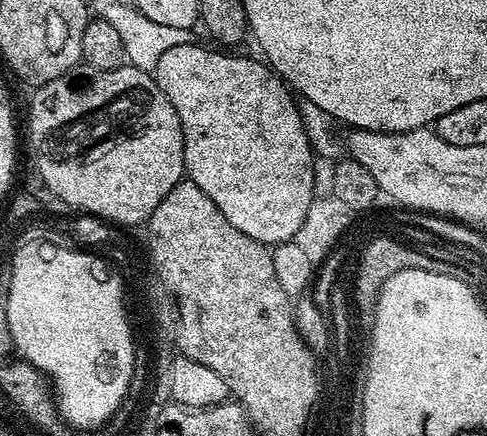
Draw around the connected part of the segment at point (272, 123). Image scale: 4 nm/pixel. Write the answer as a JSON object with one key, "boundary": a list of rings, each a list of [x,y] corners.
{"boundary":[[[197,42],[192,45],[175,46],[172,50],[165,51],[152,71],[155,82],[168,98],[168,102],[172,102],[172,106],[180,118],[180,126],[184,134],[185,175],[193,184],[200,186],[200,190],[204,190],[204,194],[208,194],[208,198],[212,198],[212,202],[216,202],[216,210],[220,210],[220,214],[224,214],[224,218],[228,218],[228,222],[232,222],[232,226],[236,226],[236,230],[248,234],[248,238],[267,246],[282,244],[286,240],[293,240],[294,235],[300,230],[301,224],[305,220],[305,215],[308,214],[309,207],[312,206],[316,195],[316,157],[312,146],[308,142],[308,134],[304,130],[304,122],[300,118],[300,110],[298,109],[295,93],[291,91],[286,81],[261,59],[258,59],[258,61],[249,60],[246,56],[229,56],[226,53],[229,51],[218,50],[222,52],[213,52],[212,49],[201,48],[201,46],[202,44]]]}

